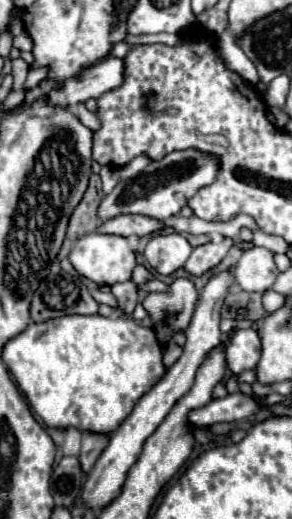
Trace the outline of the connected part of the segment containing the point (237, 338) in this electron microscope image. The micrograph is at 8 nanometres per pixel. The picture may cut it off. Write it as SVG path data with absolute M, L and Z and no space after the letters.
M248 328L248 330L236 330L232 334L230 346L226 350L226 360L228 360L228 368L232 374L242 374L244 370L252 370L256 368L258 360L260 360L260 338L256 334L256 330Z

